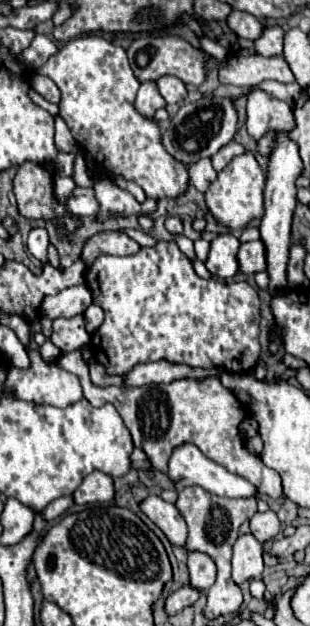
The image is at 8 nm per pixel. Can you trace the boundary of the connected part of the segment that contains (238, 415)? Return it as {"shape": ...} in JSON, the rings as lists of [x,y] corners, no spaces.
{"shape":[[[85,348],[73,350],[63,354],[57,364],[75,374],[83,386],[85,398],[93,406],[113,404],[117,412],[121,414],[127,430],[133,436],[135,448],[141,448],[155,470],[167,472],[167,462],[171,456],[171,450],[181,444],[195,444],[209,460],[221,464],[231,474],[239,474],[247,478],[251,484],[257,486],[257,490],[265,496],[279,498],[283,494],[279,472],[267,468],[257,454],[251,454],[247,450],[247,444],[239,432],[239,424],[249,416],[247,408],[227,390],[219,378],[207,378],[205,382],[195,380],[175,380],[171,384],[149,384],[141,388],[119,388],[119,386],[95,386],[89,380],[89,368],[85,366],[81,352]]]}

